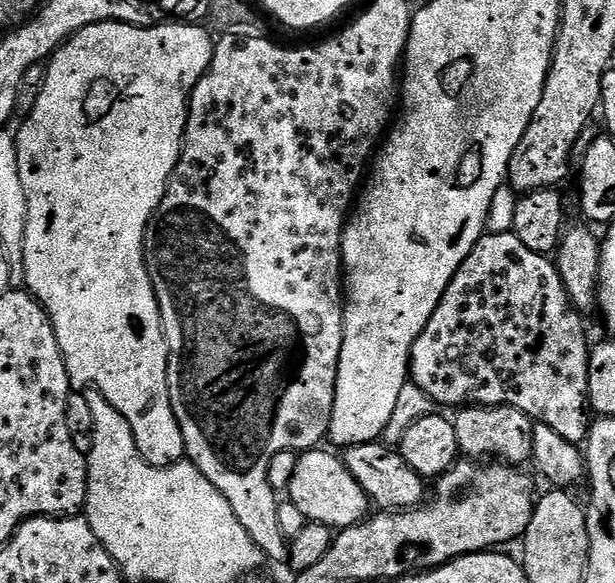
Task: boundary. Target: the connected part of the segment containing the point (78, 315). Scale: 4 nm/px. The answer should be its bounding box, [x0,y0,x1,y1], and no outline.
[16,21,215,467]

